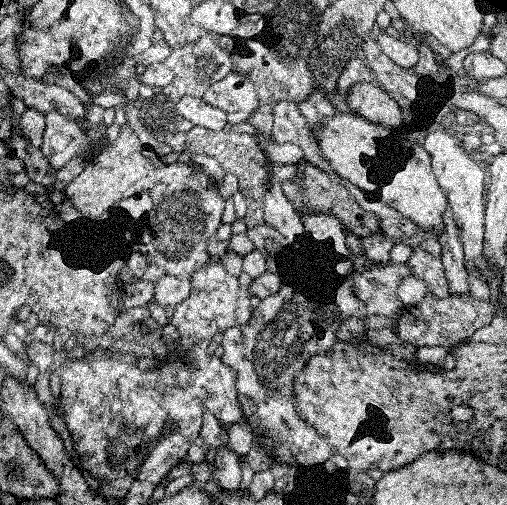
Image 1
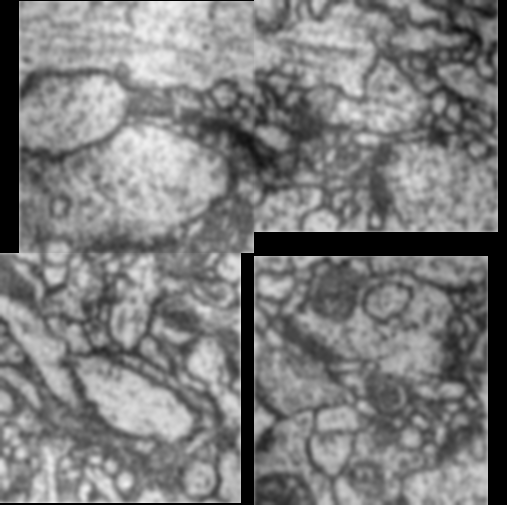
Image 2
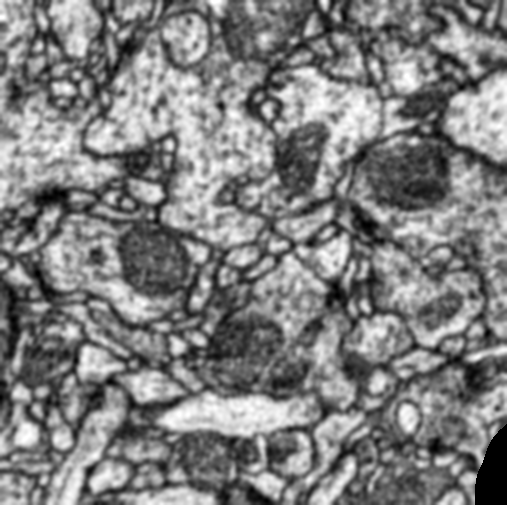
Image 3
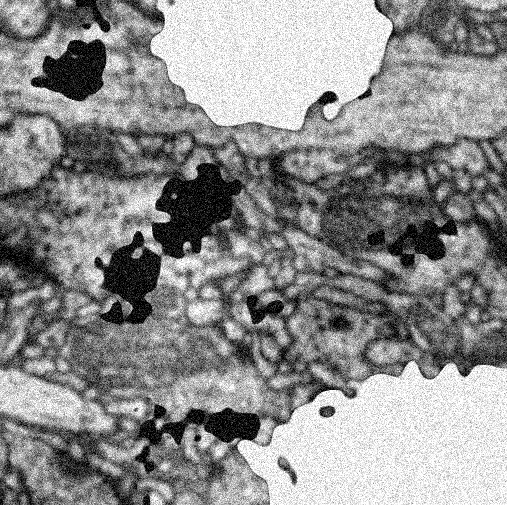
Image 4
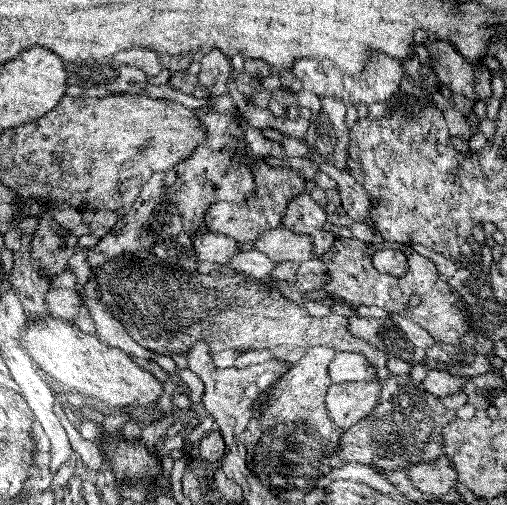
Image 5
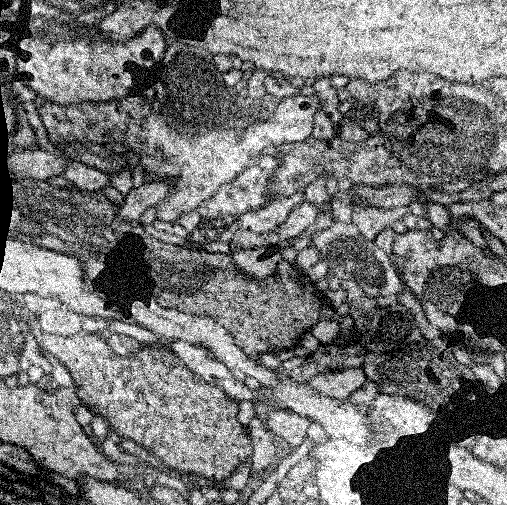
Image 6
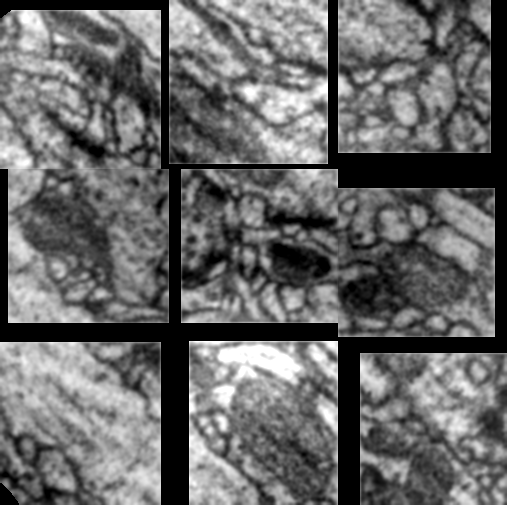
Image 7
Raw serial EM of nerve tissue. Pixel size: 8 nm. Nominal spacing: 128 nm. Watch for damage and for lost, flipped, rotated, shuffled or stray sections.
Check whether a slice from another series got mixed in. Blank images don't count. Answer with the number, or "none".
none

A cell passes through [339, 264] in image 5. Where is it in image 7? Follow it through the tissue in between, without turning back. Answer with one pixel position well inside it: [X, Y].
[429, 365]

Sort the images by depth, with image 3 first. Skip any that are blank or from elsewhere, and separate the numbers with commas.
3, 1, 2, 5, 4, 7, 6

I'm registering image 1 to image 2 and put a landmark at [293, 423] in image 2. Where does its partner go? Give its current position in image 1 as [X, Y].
[251, 121]

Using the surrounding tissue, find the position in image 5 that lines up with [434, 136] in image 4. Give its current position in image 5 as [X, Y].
[452, 67]

